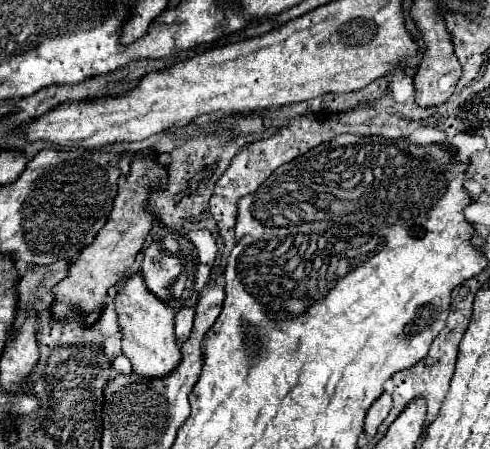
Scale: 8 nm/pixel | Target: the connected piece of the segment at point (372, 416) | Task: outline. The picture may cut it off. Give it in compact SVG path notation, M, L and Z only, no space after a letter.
M384 392L384 394L370 406L370 410L368 410L368 414L366 414L366 426L364 426L364 430L366 430L366 432L378 432L378 426L384 422L384 418L386 418L388 412L390 412L390 408L392 408L392 396L390 396L388 392Z

